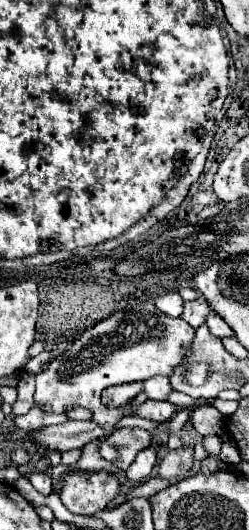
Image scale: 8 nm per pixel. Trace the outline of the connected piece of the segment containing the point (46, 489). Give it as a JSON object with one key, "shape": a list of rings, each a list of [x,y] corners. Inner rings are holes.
{"shape":[[[34,472],[34,474],[30,474],[30,478],[28,478],[30,482],[32,482],[32,486],[40,492],[40,494],[44,494],[44,496],[48,496],[50,492],[52,492],[52,480],[50,480],[50,476],[48,474],[42,474],[42,472]]]}

